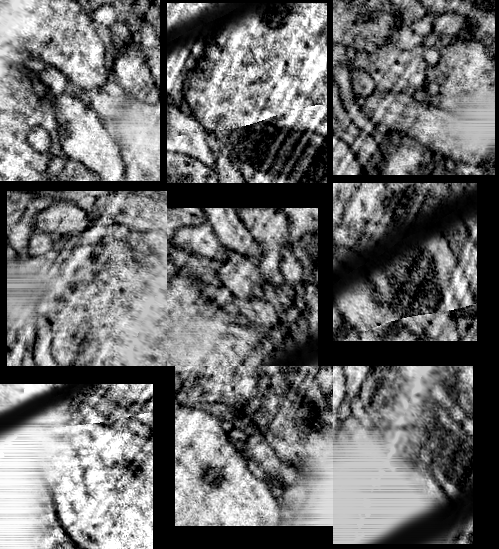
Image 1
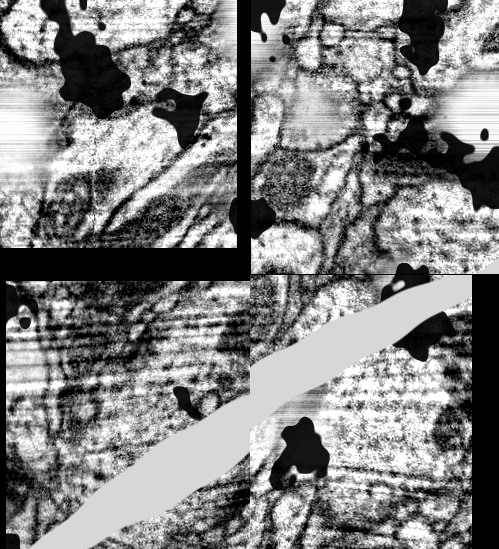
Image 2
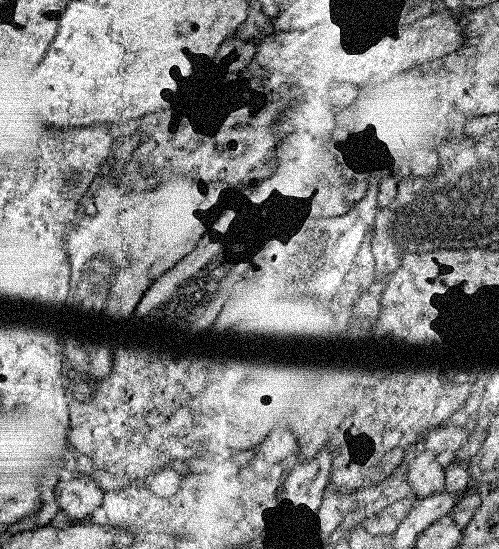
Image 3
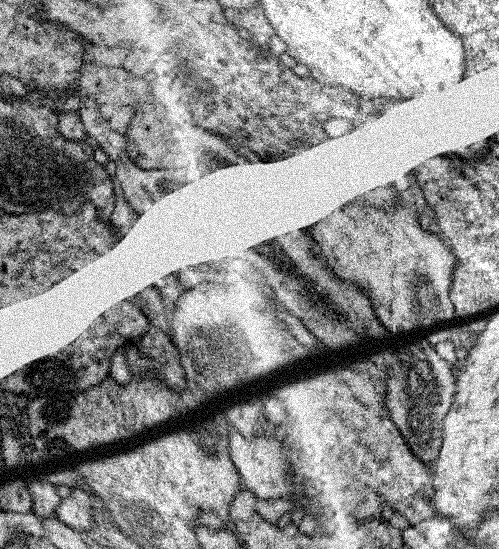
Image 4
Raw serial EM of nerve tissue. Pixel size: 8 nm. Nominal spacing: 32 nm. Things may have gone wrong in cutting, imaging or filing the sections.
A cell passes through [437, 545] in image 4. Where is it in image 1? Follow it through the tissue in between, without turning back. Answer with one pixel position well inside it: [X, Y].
[63, 218]

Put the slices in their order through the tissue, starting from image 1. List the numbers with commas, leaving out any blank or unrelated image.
1, 2, 3, 4

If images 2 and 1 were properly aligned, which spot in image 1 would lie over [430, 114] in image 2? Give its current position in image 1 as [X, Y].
[457, 18]

